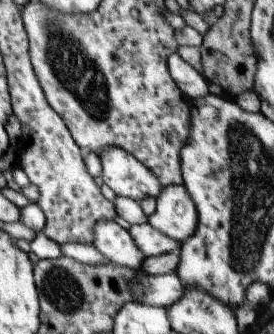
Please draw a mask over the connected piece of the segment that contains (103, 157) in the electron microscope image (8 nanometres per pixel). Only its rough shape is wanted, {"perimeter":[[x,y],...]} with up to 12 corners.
{"perimeter":[[126,150],[97,156],[101,183],[140,202],[164,190],[154,172]]}

